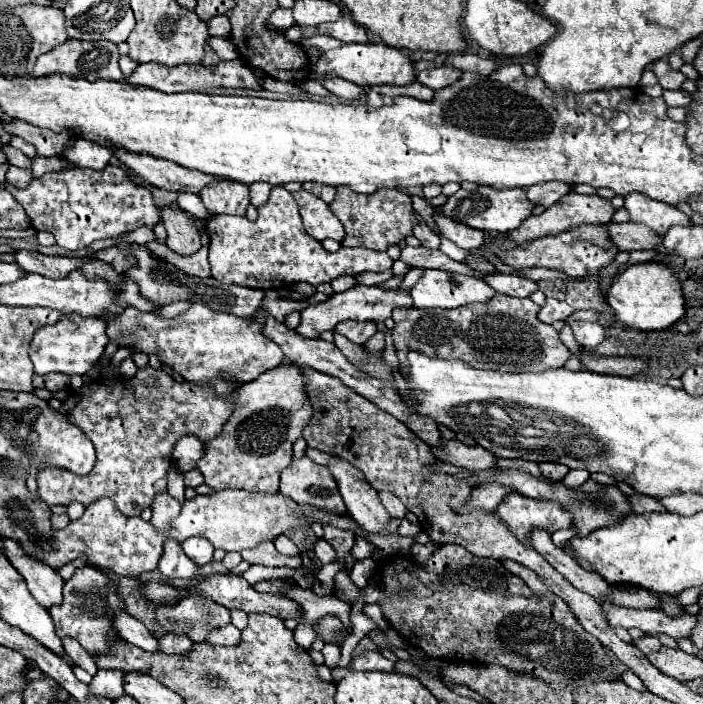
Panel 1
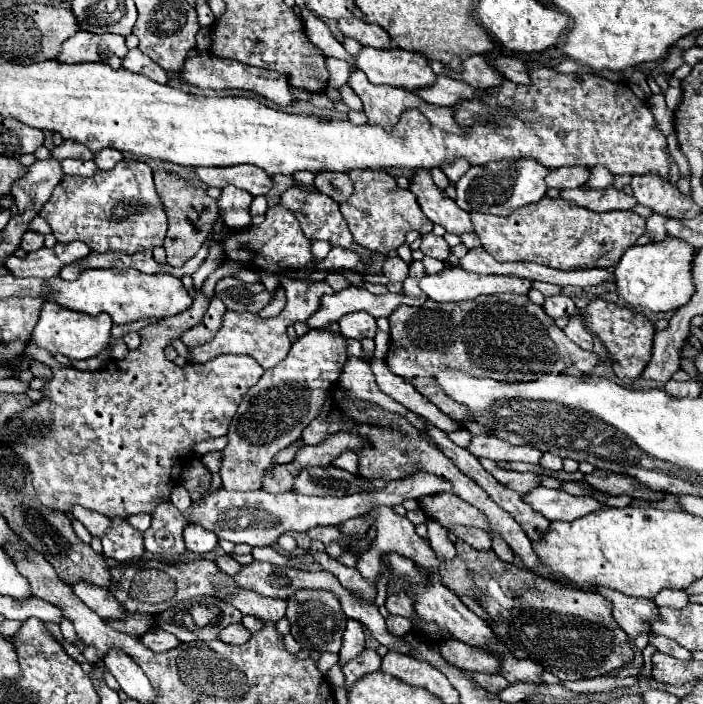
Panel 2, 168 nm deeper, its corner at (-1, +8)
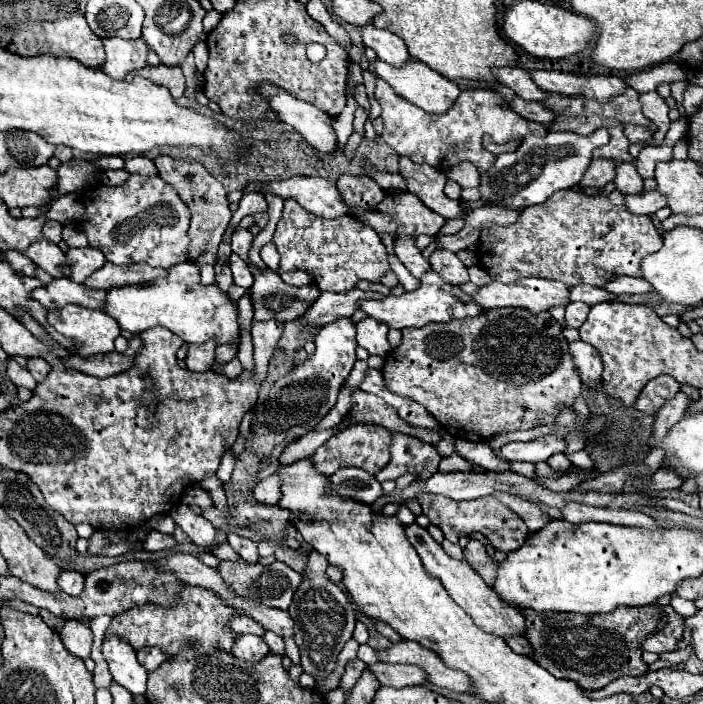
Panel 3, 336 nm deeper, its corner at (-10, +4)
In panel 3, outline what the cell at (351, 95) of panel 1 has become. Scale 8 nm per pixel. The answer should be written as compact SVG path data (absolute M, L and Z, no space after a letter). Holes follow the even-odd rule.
M382 78L376 82L376 100L382 106L384 118L384 142L392 146L400 156L408 156L416 164L428 164L442 172L454 168L460 162L472 162L480 174L488 172L496 160L496 154L486 152L482 146L482 136L490 134L498 144L510 144L512 140L524 138L528 134L546 136L548 130L542 124L534 124L518 116L506 100L488 88L474 88L468 92L460 92L456 104L450 108L448 114L430 114L422 108L410 104L402 96L398 96Z

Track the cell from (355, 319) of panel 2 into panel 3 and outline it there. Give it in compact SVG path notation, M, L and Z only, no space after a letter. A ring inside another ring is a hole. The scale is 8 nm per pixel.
M366 318L362 322L356 324L356 330L358 330L358 344L362 348L366 348L370 354L376 354L376 356L382 356L386 358L388 352L390 352L390 344L388 344L388 326L382 324L380 320L374 320L374 318Z

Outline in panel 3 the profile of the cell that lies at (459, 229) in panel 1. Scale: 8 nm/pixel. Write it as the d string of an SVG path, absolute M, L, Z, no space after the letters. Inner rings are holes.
M400 158L400 174L406 180L406 186L412 194L416 194L430 210L438 212L446 220L460 216L460 202L450 200L444 194L446 174L438 172L438 168L426 164L414 164L410 158Z

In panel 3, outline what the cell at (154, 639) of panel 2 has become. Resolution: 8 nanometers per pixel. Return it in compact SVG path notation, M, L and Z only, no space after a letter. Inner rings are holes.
M142 648L142 650L138 652L138 662L140 662L148 672L154 672L164 660L166 660L166 656L162 656L162 652L158 652L158 648Z

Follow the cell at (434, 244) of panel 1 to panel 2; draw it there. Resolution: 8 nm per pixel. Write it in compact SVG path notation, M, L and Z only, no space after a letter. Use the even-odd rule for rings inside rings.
M429 232L429 234L421 236L421 252L425 256L433 256L433 258L445 262L445 258L449 254L449 244L445 242L443 236L435 236L433 232Z

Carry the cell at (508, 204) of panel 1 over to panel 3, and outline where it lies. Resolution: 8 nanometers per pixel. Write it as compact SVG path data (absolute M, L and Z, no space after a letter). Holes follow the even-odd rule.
M598 128L588 136L580 136L576 132L550 132L544 138L540 136L526 136L516 152L500 154L496 164L482 174L480 192L482 200L490 200L498 206L508 208L528 208L534 204L546 202L554 192L576 186L584 170L592 162L592 152L598 146L604 146L610 140L606 128Z

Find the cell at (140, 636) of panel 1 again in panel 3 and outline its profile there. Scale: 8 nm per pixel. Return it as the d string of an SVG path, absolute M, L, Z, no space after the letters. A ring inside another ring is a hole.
M64 570L58 576L58 586L62 592L66 592L70 596L80 596L82 594L82 580L84 580L84 576L80 572Z

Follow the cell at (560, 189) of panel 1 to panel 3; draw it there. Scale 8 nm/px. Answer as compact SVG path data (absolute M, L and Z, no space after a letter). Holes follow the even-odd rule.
M596 158L588 166L588 170L584 172L584 178L582 178L580 186L602 188L608 182L612 182L614 176L616 176L616 162L614 160L606 160L606 158Z

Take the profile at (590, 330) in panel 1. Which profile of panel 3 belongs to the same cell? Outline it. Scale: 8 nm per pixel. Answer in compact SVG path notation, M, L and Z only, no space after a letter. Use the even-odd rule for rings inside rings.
M578 340L570 344L570 354L574 356L574 366L578 370L578 376L582 378L582 384L588 388L596 388L602 374L602 360L598 350Z

